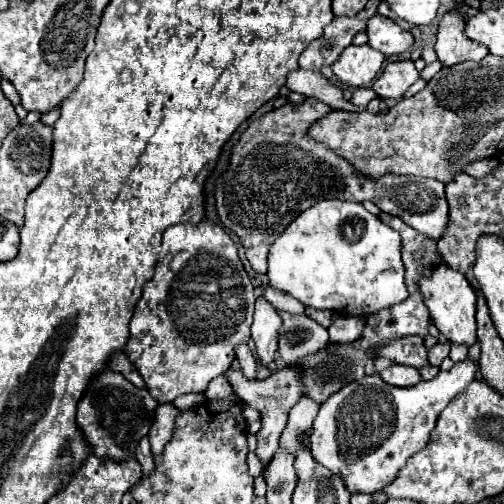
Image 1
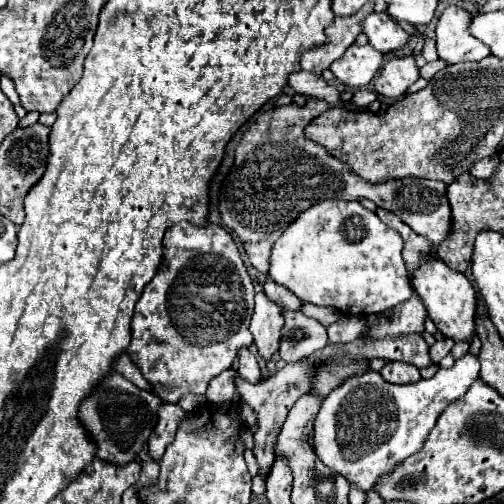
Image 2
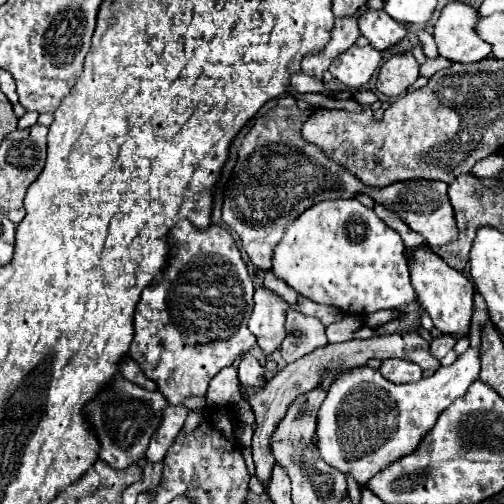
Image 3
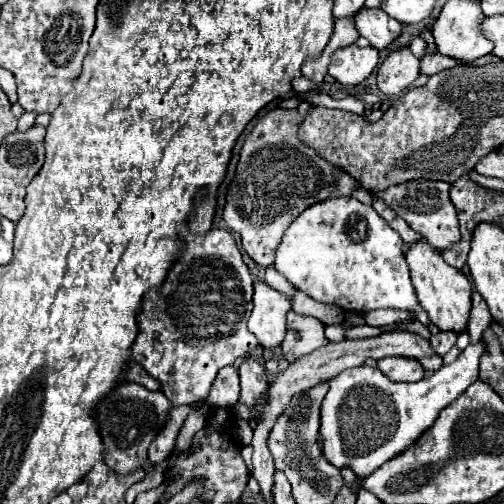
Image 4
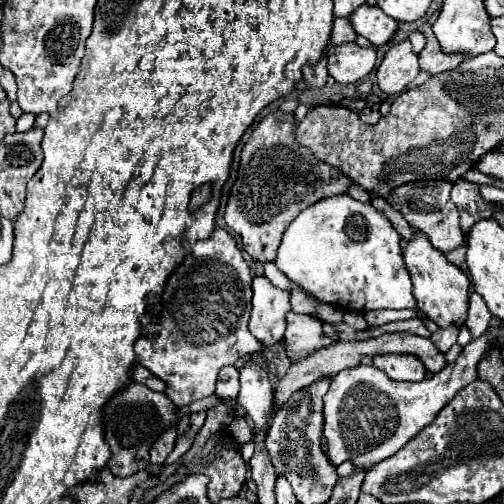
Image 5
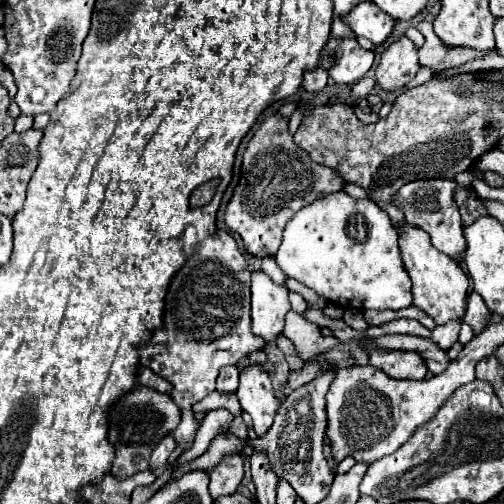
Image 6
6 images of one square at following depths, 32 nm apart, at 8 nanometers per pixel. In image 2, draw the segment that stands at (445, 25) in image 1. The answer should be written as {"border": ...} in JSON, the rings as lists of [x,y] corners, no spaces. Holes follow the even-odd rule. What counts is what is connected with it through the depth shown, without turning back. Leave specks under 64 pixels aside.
{"border":[[[448,6],[436,24],[438,56],[448,64],[472,62],[490,56],[486,44],[470,34],[474,14],[462,6]]]}

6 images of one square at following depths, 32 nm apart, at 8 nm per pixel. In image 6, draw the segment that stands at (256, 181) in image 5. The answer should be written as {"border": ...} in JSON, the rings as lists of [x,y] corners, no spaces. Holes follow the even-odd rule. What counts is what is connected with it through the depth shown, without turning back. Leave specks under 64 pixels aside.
{"border":[[[278,114],[268,116],[254,132],[244,152],[242,176],[226,208],[226,226],[242,236],[250,254],[276,254],[286,222],[300,208],[326,194],[342,190],[344,184],[346,182],[338,176],[338,172],[332,172],[332,168],[324,168],[322,164],[312,164],[310,156],[302,148],[296,148],[288,134],[288,120]]]}

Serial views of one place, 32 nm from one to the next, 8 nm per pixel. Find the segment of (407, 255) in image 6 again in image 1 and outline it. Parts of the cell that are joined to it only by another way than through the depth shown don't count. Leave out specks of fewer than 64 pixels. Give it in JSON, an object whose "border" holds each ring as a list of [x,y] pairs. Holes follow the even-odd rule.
{"border":[[[436,264],[428,272],[428,276],[418,278],[418,290],[424,298],[424,304],[430,310],[434,326],[440,330],[444,338],[448,338],[454,344],[468,346],[476,342],[476,292],[464,274],[448,268],[446,264]]]}

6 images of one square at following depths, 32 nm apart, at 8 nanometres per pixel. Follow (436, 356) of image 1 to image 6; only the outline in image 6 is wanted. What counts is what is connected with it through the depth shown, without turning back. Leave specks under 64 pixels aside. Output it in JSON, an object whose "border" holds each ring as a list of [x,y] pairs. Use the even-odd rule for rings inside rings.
{"border":[[[458,318],[448,320],[446,324],[438,324],[438,326],[432,330],[432,340],[438,342],[442,348],[450,348],[450,346],[458,340],[460,326],[462,326],[462,320],[458,320]]]}

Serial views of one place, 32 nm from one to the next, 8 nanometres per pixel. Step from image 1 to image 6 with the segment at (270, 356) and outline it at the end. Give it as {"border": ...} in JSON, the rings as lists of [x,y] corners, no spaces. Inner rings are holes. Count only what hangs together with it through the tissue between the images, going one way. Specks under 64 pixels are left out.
{"border":[[[252,272],[252,332],[264,336],[268,344],[282,334],[284,316],[290,310],[288,288],[276,284],[266,272]]]}

